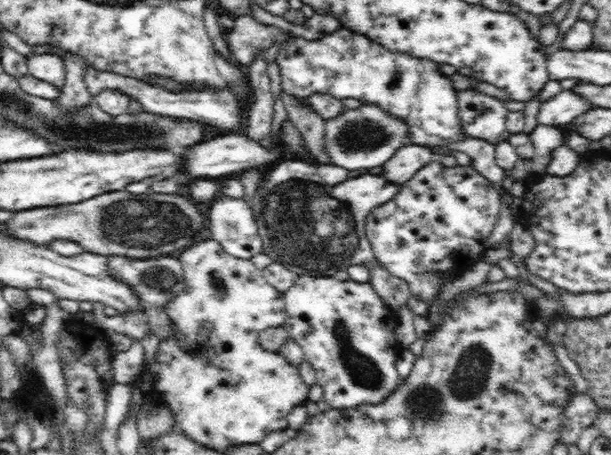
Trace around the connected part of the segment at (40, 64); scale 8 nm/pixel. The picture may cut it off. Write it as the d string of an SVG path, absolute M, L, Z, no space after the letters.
M34 54L27 58L28 74L33 78L52 85L62 90L66 85L66 70L63 60L53 54Z

